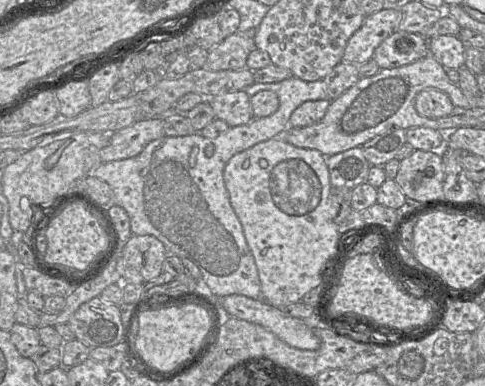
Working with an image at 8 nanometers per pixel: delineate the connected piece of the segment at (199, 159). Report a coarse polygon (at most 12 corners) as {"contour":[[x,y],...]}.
{"contour":[[324,81],[253,83],[272,115],[163,136],[99,163],[132,235],[201,271],[214,298],[261,298],[223,174],[283,134]]}

